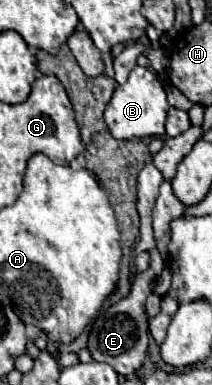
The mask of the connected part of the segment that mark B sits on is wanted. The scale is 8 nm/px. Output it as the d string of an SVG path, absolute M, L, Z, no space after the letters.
M136 65L124 85L114 89L114 95L104 111L106 125L114 139L146 139L146 137L166 137L166 115L168 115L168 101L162 83L158 81L156 73L146 67Z

